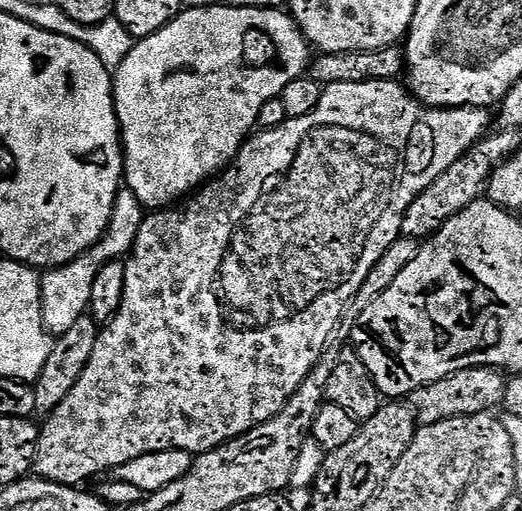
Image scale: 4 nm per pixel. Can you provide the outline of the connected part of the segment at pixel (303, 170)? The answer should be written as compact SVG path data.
M394 80L394 81L370 81L370 82L369 82L369 83L333 83L333 84L332 84L332 85L329 85L329 86L326 86L326 88L324 88L324 91L323 91L323 98L322 98L322 99L321 99L321 103L320 103L320 104L319 104L319 107L318 107L318 109L315 109L315 110L313 110L313 111L312 111L312 112L311 112L311 113L310 113L310 114L309 114L309 115L305 115L305 116L304 116L304 117L293 117L293 118L290 118L290 119L288 119L288 120L286 120L286 121L284 121L284 122L283 122L283 124L281 124L281 125L277 125L277 126L274 126L274 127L267 127L267 128L264 128L264 129L263 129L263 130L262 130L262 131L263 131L263 132L264 132L264 133L259 133L259 132L256 132L256 133L255 133L255 134L254 134L254 136L252 136L252 137L251 137L251 138L250 138L250 139L248 139L248 140L246 140L246 141L244 141L244 142L243 142L243 148L242 148L242 149L240 149L240 151L239 151L239 155L238 155L238 158L237 158L237 166L238 166L238 165L239 165L239 169L235 169L235 168L236 168L236 167L231 167L231 168L228 168L228 169L227 169L227 170L226 170L226 171L224 171L224 172L222 172L222 173L220 173L220 174L219 174L219 176L218 176L218 177L216 177L216 178L214 178L214 179L212 179L212 180L210 180L210 181L208 181L208 182L207 182L207 184L206 184L206 185L204 185L204 186L202 186L202 188L200 188L200 189L199 189L199 190L198 190L198 192L196 192L196 193L195 193L195 194L194 194L194 195L191 195L191 196L188 196L188 197L187 197L187 198L186 198L186 200L184 200L184 201L183 201L183 202L182 202L182 203L179 203L179 204L176 204L176 205L175 205L175 206L174 206L174 207L168 207L168 208L166 208L166 209L164 209L164 210L162 210L162 211L151 211L151 212L148 212L148 213L147 213L147 214L146 214L146 216L147 216L147 218L145 218L145 219L144 219L144 221L143 221L143 222L141 222L141 223L140 223L140 225L139 225L139 234L137 234L137 235L136 235L136 237L135 237L135 246L133 246L133 247L132 247L132 249L131 249L131 258L129 258L129 259L128 259L128 258L126 258L126 261L125 261L125 264L126 264L126 266L127 266L127 270L126 270L126 271L125 271L125 295L124 295L124 296L123 296L123 302L122 302L122 303L121 303L121 307L120 307L120 308L119 308L119 310L118 310L118 311L117 311L117 315L116 315L116 316L115 316L115 318L114 318L114 319L113 319L113 320L112 320L112 321L109 321L109 322L106 322L106 324L104 324L104 325L103 325L103 326L102 326L102 329L101 329L101 332L100 332L100 334L99 334L99 338L98 338L98 339L97 339L97 347L93 347L93 355L92 355L92 356L91 356L91 358L90 358L90 359L89 359L89 363L88 363L88 364L87 364L87 366L86 366L86 367L85 367L85 371L84 371L84 372L83 372L83 374L82 374L82 375L81 375L81 379L80 379L80 380L79 380L79 382L78 382L78 383L77 383L77 387L73 387L73 391L69 391L69 395L68 395L68 396L67 396L67 397L66 397L66 398L65 398L65 399L64 399L64 401L63 401L63 402L61 402L61 403L60 403L60 405L58 405L58 406L57 406L57 408L55 408L55 410L53 410L53 411L52 411L52 412L51 412L51 413L50 413L50 414L49 414L49 416L48 416L48 417L47 417L47 418L46 418L46 420L44 420L44 421L47 421L47 422L45 422L45 423L44 423L44 422L42 422L42 425L41 425L41 428L40 428L40 431L39 431L39 456L38 456L38 458L37 458L37 460L36 460L36 462L35 462L35 468L34 468L34 472L35 472L35 473L36 473L36 474L38 474L38 476L39 476L39 477L40 477L40 478L42 478L42 480L45 480L45 481L52 481L52 482L53 482L53 483L57 483L57 484L58 484L58 485L73 485L73 486L76 486L76 487L79 487L79 486L82 486L82 485L83 485L83 484L84 484L84 483L83 483L83 482L82 482L82 481L87 481L87 480L89 480L89 479L90 479L90 477L95 477L95 476L96 476L96 477L95 477L95 478L98 478L98 477L99 477L99 476L100 476L100 475L103 475L103 474L99 474L99 475L98 475L98 473L103 473L103 472L105 472L105 471L106 471L106 469L111 469L111 471L117 471L117 470L119 470L119 468L120 468L120 467L121 467L121 466L122 466L122 465L124 465L124 464L125 464L125 463L129 463L129 462L130 462L130 461L133 461L133 460L135 460L135 459L137 459L137 458L138 458L138 457L141 457L141 456L143 456L143 455L149 455L149 454L150 454L150 453L160 453L160 452L161 452L161 451L169 451L169 450L170 450L170 449L180 449L180 450L181 450L181 451L185 451L185 452L186 452L186 453L190 453L190 454L192 454L192 455L202 455L202 454L204 454L204 453L208 453L208 452L209 452L209 451L210 451L210 450L211 450L211 449L215 449L215 448L216 448L216 447L218 447L218 446L219 446L219 445L224 445L224 443L225 443L225 442L227 442L227 441L232 441L232 439L234 439L234 438L235 438L235 437L246 437L246 435L247 435L247 433L248 433L248 432L249 432L249 430L251 430L251 429L252 429L252 428L253 428L253 427L257 427L257 426L258 426L258 425L260 425L260 424L261 424L261 423L265 423L265 422L266 422L266 421L267 421L267 420L268 420L268 419L269 419L269 418L270 418L270 417L276 417L276 415L278 415L278 414L279 414L279 413L280 413L280 411L281 411L281 410L282 410L282 409L284 409L284 407L285 407L285 406L286 406L286 405L287 405L287 401L288 401L288 400L289 400L289 398L290 398L290 397L291 397L291 396L292 396L292 395L294 395L294 394L295 394L295 393L296 393L296 391L297 391L297 390L299 390L299 388L300 388L300 387L301 387L301 383L302 383L302 382L303 382L303 381L304 381L304 380L305 380L305 378L307 378L307 377L308 377L308 375L310 375L310 374L311 374L311 373L312 373L312 371L313 371L313 370L314 370L314 368L315 368L315 366L316 366L316 365L318 365L318 364L320 364L320 362L322 362L322 361L323 361L323 360L324 360L324 357L325 357L325 354L326 354L326 353L327 353L327 352L328 352L328 349L329 349L329 347L321 347L321 335L319 335L319 333L315 333L315 331L309 331L309 329L307 329L307 325L303 325L303 323L295 323L295 325L291 325L291 323L293 323L293 321L297 321L297 319L299 319L299 317L303 317L303 315L307 315L307 313L301 313L301 311L303 311L303 309L305 309L305 307L307 307L307 303L309 303L309 301L311 301L311 299L313 299L313 297L317 297L317 295L319 295L319 287L321 287L321 289L325 289L325 287L331 287L331 285L333 285L333 287L335 287L335 289L337 289L337 291L339 291L339 289L349 289L349 287L351 287L351 289L353 289L353 287L357 287L357 292L359 292L359 294L362 294L362 293L363 293L363 292L364 292L364 289L365 289L365 286L366 286L366 285L367 285L367 284L368 284L368 283L367 283L367 276L369 276L369 275L370 275L370 273L371 273L371 272L373 272L373 271L374 271L374 269L375 269L375 264L376 264L376 265L377 265L377 266L378 266L378 265L379 265L379 264L380 264L380 262L382 262L382 260L383 260L383 254L384 254L384 253L386 253L386 251L387 251L387 248L388 248L388 247L389 247L389 246L390 246L390 245L392 245L392 244L393 244L393 242L395 242L395 241L398 241L398 240L400 240L400 237L401 237L401 234L402 234L402 231L403 231L403 217L404 217L404 216L406 216L406 214L407 214L407 212L408 212L408 211L409 211L409 207L410 207L410 206L411 206L411 204L412 204L412 203L413 203L413 202L414 202L414 201L415 201L415 200L416 200L416 199L417 199L417 195L421 195L421 194L422 194L422 193L424 193L424 191L425 191L425 190L426 190L426 189L427 189L427 188L429 188L429 187L430 187L430 185L432 185L432 184L433 184L433 183L434 183L434 182L435 182L435 180L437 180L437 179L438 179L438 177L440 177L440 175L442 175L442 173L444 173L444 172L445 172L445 171L449 171L449 167L450 167L450 166L451 166L451 165L452 165L452 164L453 164L453 163L457 163L457 159L458 159L458 158L459 158L459 157L461 157L461 156L463 156L463 154L464 154L464 153L466 153L466 152L467 152L467 150L469 150L469 149L472 149L472 147L474 147L474 145L476 145L476 144L477 144L477 143L478 143L478 142L479 142L479 141L482 141L482 140L483 140L483 139L484 139L484 137L485 137L485 134L486 134L486 133L487 133L487 132L488 132L488 130L487 130L487 131L486 131L486 129L487 129L487 124L489 124L489 123L490 123L490 121L491 121L491 124L492 124L492 121L493 121L493 117L492 117L492 114L491 114L491 113L490 113L490 112L488 112L488 110L485 110L485 109L433 109L433 108L431 108L431 106L430 106L430 105L422 105L422 104L421 104L421 102L420 102L420 101L418 101L418 99L416 99L416 97L414 97L414 95L412 95L412 94L411 94L411 93L410 93L410 92L408 92L408 90L407 90L407 89L406 89L406 88L404 88L404 86L403 86L403 85L402 85L402 84L400 84L400 85L401 85L401 86L399 86L399 84L400 84L400 82L399 82L399 81L398 81L398 80Z

